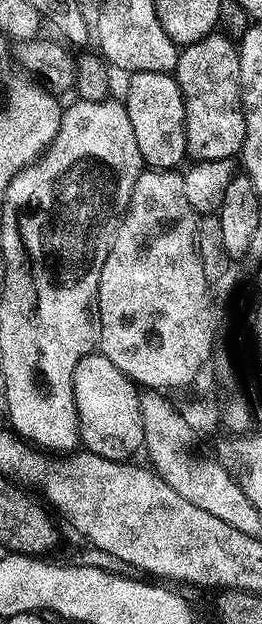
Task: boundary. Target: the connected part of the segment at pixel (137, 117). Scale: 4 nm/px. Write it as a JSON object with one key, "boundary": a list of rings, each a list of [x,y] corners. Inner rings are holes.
{"boundary":[[[137,72],[128,79],[125,105],[129,124],[133,124],[133,136],[137,136],[137,148],[141,148],[144,167],[153,170],[182,167],[187,158],[185,106],[177,80],[171,74],[161,72]]]}

